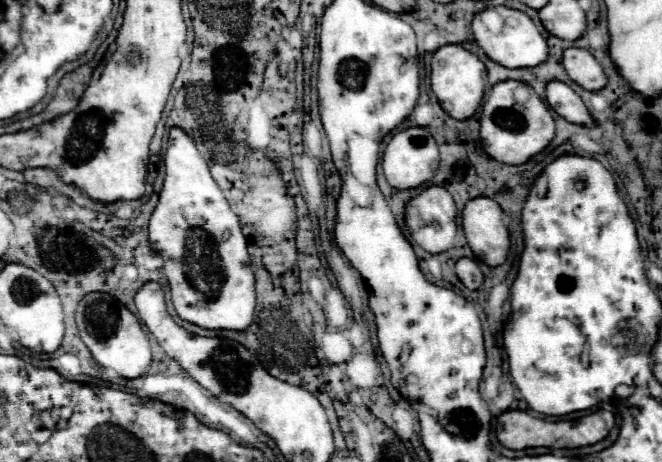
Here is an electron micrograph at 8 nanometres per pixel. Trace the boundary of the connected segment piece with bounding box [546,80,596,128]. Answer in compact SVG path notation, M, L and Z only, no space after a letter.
M550 82L546 88L546 100L548 104L568 122L572 124L580 124L580 126L596 126L592 114L588 112L588 108L584 106L582 98L564 82Z

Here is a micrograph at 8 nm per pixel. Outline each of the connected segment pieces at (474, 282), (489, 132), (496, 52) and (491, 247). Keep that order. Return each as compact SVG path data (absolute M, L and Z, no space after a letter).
M460 258L460 260L456 262L456 274L458 274L458 278L462 280L462 284L464 284L468 290L480 288L480 284L482 284L482 280L484 280L484 276L482 276L476 260L472 260L472 258Z
M504 80L492 86L480 114L480 138L484 150L498 162L524 164L532 156L540 154L556 136L556 124L540 100L540 96L518 80Z
M506 6L486 8L474 16L472 30L478 46L488 54L488 58L506 68L534 68L548 60L546 38L538 32L536 24L520 10L512 10Z
M486 196L470 200L462 210L468 246L488 266L500 266L510 248L510 234L502 222L502 208Z

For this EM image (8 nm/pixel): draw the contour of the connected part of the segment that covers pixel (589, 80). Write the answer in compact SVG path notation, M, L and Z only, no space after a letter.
M566 48L562 64L568 76L586 90L602 90L608 84L602 66L586 48Z

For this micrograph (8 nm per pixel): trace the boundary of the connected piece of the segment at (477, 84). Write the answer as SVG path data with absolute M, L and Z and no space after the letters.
M448 44L434 52L432 56L432 92L440 100L442 108L456 120L472 118L482 102L486 88L486 66L476 54L460 44Z

